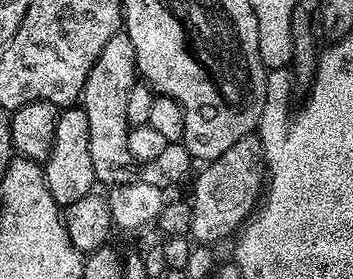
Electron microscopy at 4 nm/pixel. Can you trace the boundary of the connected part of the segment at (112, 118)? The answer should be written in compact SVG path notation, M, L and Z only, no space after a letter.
M126 31L115 33L101 47L101 55L97 55L97 63L93 63L93 71L89 71L89 79L85 79L85 87L81 98L81 107L89 118L89 155L93 158L93 171L96 182L100 186L124 185L130 181L141 180L153 183L164 191L170 185L179 185L187 177L193 166L191 153L182 143L168 143L165 151L157 155L157 159L140 164L129 155L127 146L127 116L125 106L129 99L129 91L137 84L135 52L133 43Z

